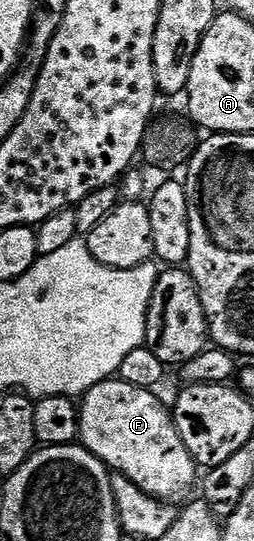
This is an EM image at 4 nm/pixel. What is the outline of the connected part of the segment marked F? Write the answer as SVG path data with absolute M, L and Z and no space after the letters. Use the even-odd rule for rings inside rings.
M117 377L106 379L81 396L78 437L81 446L87 447L111 472L128 477L151 499L178 505L193 489L200 471L177 432L171 408L154 395L157 394L151 388L128 385Z

